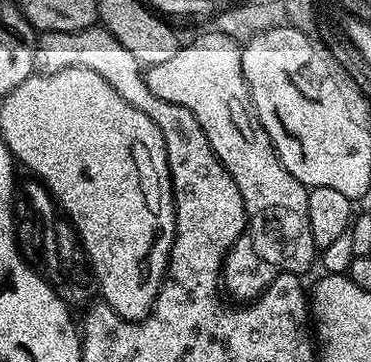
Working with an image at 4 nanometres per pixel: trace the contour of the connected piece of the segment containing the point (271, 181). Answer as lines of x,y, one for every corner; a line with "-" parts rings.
204,33
197,41
181,44
180,48
166,63
147,66
144,78
158,95
158,99
166,99
166,103
178,103
186,107
198,119
198,127
210,141
214,155
226,167
230,179
238,187
244,200
246,224
244,233
228,250
222,266
222,289
225,294
233,297
236,303
251,303
263,293
274,279
283,273
304,275
317,260
318,250
314,243
314,235
310,235
310,211
308,210
308,189
278,159
272,146
272,140
266,135
262,123
252,105
252,96
242,71
241,46
236,45
232,37
224,33

